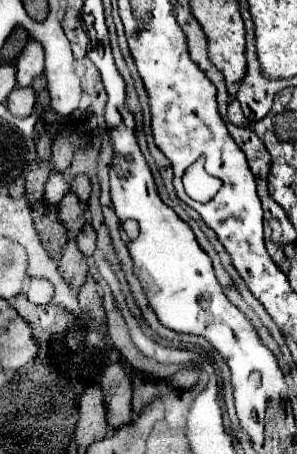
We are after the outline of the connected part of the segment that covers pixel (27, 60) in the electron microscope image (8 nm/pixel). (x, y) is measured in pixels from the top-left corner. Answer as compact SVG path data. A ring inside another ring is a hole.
M30 40L22 50L18 62L18 86L30 86L32 80L44 70L44 48L38 40Z

